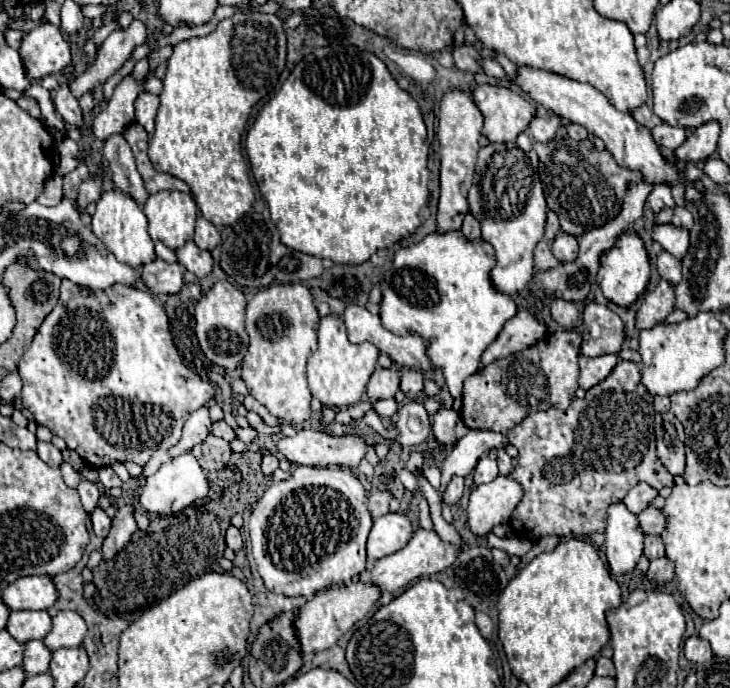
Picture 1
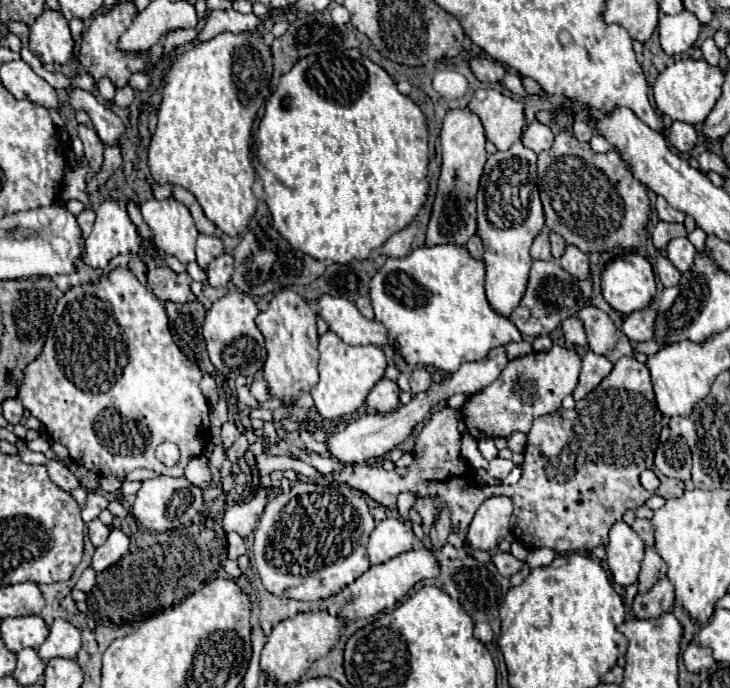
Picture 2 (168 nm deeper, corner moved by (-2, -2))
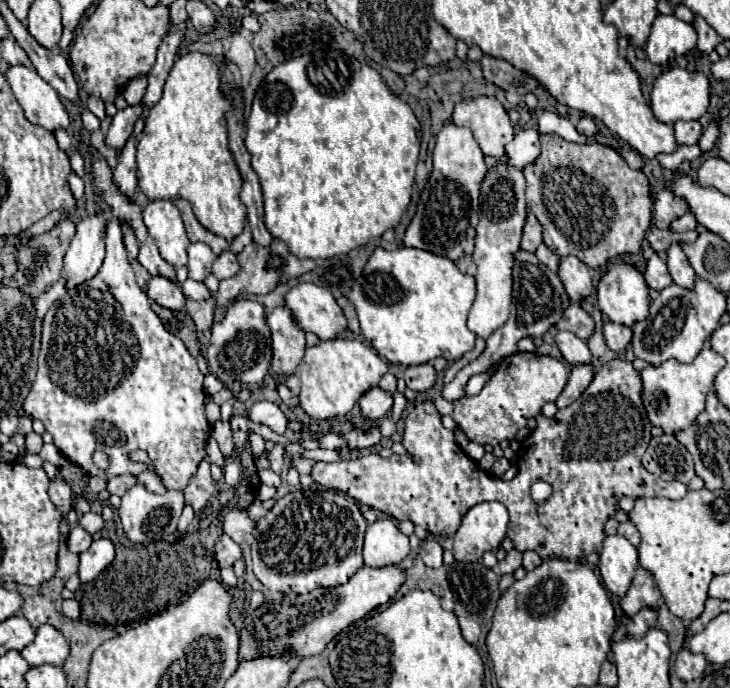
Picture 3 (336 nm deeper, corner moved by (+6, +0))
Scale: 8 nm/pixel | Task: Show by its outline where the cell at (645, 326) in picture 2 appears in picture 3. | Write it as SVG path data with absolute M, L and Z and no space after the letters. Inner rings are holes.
M604 322L604 340L610 350L622 352L632 340L632 328L614 322Z

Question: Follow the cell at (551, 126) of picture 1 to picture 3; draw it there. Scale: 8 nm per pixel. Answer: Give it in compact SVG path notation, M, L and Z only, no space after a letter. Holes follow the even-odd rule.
M526 128L526 130L518 130L514 140L506 144L506 156L508 156L508 164L514 168L524 168L528 164L532 164L538 154L540 154L540 132L536 128Z

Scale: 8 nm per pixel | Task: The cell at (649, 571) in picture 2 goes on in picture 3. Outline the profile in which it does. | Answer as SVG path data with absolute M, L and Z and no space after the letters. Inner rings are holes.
M638 568L630 590L620 600L620 606L622 606L624 614L634 616L642 608L658 610L658 604L660 604L660 590L658 590L652 574L648 570L644 570L644 568Z

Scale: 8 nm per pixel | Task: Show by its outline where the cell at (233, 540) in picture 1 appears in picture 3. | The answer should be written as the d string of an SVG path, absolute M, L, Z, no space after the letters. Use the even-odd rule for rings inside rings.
M226 534L216 542L216 562L220 568L232 568L232 564L240 558L240 546Z

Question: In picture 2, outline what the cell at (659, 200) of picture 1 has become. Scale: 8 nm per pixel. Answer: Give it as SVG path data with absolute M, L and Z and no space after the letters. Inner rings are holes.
M662 196L656 198L656 212L658 212L658 218L664 222L684 222L684 218L686 218L684 212L672 208Z

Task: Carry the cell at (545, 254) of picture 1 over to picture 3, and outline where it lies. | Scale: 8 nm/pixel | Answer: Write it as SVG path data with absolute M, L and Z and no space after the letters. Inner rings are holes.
M528 212L526 216L526 224L522 230L522 248L528 252L534 252L538 246L542 244L542 226L538 224L536 216L532 212Z

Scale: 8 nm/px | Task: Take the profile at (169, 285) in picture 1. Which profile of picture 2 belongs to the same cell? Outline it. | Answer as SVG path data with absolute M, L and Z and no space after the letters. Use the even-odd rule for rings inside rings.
M152 266L148 268L148 286L154 296L162 302L188 302L192 296L190 292L192 278L188 274L176 274L166 266Z

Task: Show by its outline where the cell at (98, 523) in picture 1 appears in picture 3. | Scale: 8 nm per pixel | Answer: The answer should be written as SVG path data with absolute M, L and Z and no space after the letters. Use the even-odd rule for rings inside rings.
M76 526L76 528L70 530L68 550L70 550L72 554L82 554L84 550L90 548L90 544L92 544L92 536L90 536L86 530L82 530L80 526Z

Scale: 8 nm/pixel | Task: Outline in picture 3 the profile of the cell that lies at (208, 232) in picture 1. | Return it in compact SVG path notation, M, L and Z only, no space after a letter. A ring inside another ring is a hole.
M202 242L188 246L188 276L192 280L204 280L212 274L212 264L216 256L212 254L210 246L204 246Z

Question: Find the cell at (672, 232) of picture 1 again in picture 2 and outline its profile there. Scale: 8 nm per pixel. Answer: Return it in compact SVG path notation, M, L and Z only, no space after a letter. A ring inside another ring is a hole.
M672 238L666 246L666 252L668 252L670 262L676 264L680 272L686 272L692 266L694 256L696 256L696 248L690 244L688 238Z

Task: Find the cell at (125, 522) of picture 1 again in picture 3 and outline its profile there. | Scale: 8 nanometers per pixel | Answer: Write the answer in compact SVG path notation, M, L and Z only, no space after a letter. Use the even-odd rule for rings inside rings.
M108 538L94 540L92 546L80 554L78 576L82 584L92 582L106 566L110 566L112 558L114 558L114 544Z

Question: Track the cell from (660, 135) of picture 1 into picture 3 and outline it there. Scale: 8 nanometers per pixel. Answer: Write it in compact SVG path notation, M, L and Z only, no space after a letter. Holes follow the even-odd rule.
M680 120L674 124L674 130L676 130L678 144L686 144L686 146L698 144L698 140L702 136L702 124L700 122L682 122Z

